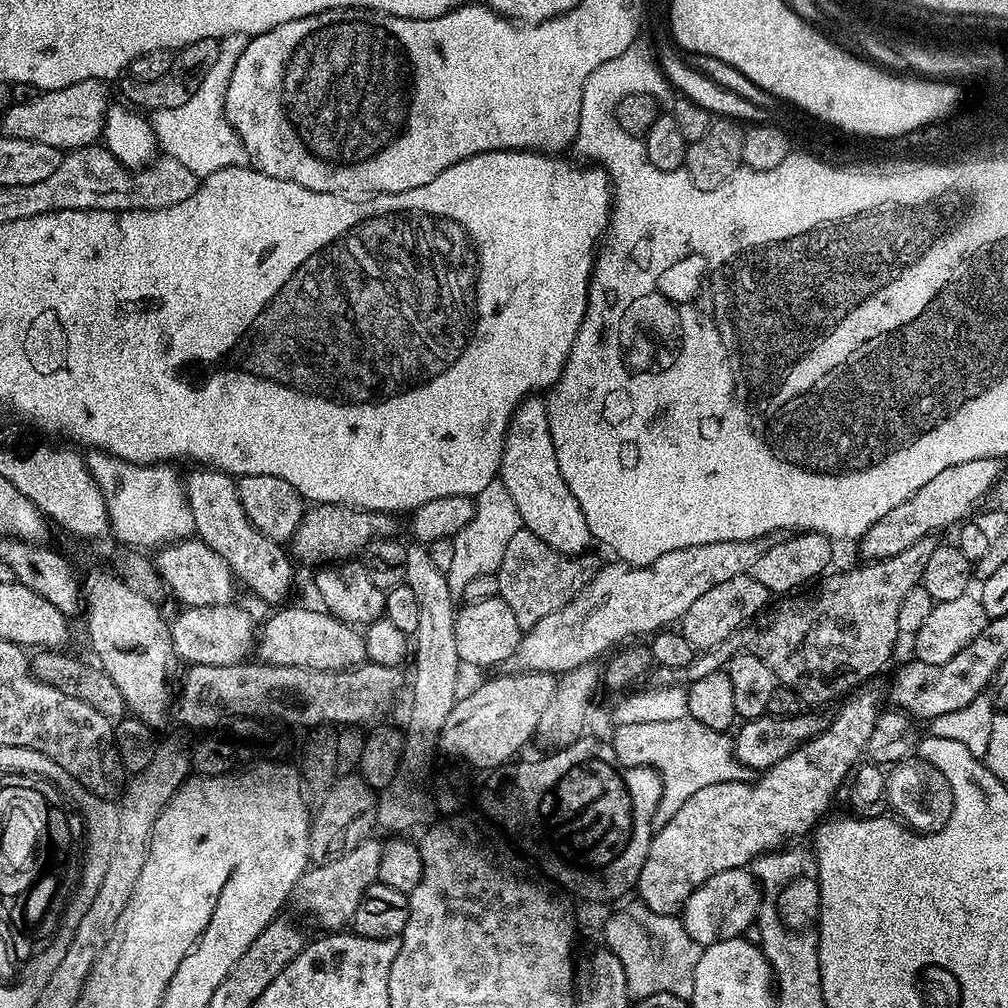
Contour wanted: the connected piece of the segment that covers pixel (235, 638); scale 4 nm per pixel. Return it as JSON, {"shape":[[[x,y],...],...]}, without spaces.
{"shape":[[[235,603],[218,606],[185,607],[169,625],[169,641],[173,655],[180,656],[189,665],[234,665],[242,659],[242,641],[253,633],[254,624],[249,614]]]}

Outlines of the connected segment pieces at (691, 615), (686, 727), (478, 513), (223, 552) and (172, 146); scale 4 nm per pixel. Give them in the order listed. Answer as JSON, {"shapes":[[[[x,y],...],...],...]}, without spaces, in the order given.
{"shapes":[[[[751,574],[735,576],[711,590],[706,590],[702,598],[697,598],[679,621],[678,628],[683,632],[686,642],[690,642],[693,650],[718,646],[718,642],[732,640],[736,628],[742,627],[744,620],[750,619],[755,612],[762,611],[767,600],[770,600],[770,594],[766,586],[762,586],[762,582],[755,580]]],[[[685,718],[678,722],[634,722],[631,726],[616,724],[616,733],[610,743],[620,762],[629,760],[629,765],[646,764],[659,772],[662,780],[662,798],[653,818],[653,829],[666,826],[686,798],[698,794],[702,786],[714,786],[731,780],[744,780],[746,769],[735,758],[734,740],[731,735],[710,730],[702,722]]],[[[493,482],[475,497],[476,509],[474,518],[452,540],[454,546],[454,562],[450,569],[450,580],[453,585],[463,586],[482,574],[493,574],[500,567],[502,554],[506,550],[506,542],[514,538],[520,527],[520,515],[510,498],[510,494],[499,482]]],[[[207,466],[196,471],[200,472],[190,473],[188,485],[184,484],[182,488],[189,514],[193,518],[195,535],[228,563],[233,577],[239,583],[241,580],[254,595],[264,600],[282,599],[292,582],[292,564],[280,549],[283,547],[277,541],[263,536],[246,518],[238,484],[233,477]]],[[[242,34],[223,37],[211,64],[199,77],[200,85],[198,80],[182,103],[151,113],[150,121],[159,151],[186,166],[186,170],[190,170],[198,178],[209,176],[223,168],[231,168],[239,161],[236,159],[242,156],[241,145],[222,115],[222,105],[229,74],[248,41],[249,37]]]]}

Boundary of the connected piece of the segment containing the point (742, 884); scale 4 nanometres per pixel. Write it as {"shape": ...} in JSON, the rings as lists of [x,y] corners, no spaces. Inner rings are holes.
{"shape":[[[745,867],[720,871],[700,884],[687,899],[680,912],[680,921],[687,936],[702,948],[727,943],[737,939],[738,934],[755,923],[761,899],[759,883]]]}

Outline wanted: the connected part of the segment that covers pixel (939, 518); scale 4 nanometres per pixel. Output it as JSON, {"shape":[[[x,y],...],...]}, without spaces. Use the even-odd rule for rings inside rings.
{"shape":[[[998,456],[990,458],[974,458],[970,462],[958,462],[958,466],[946,466],[942,474],[930,478],[918,494],[914,494],[902,506],[894,506],[890,514],[878,518],[874,526],[858,541],[860,552],[865,561],[894,558],[894,554],[902,554],[902,550],[910,550],[914,542],[933,534],[940,534],[943,528],[959,525],[968,515],[967,512],[983,498],[991,493],[1005,471],[1005,461]]]}

